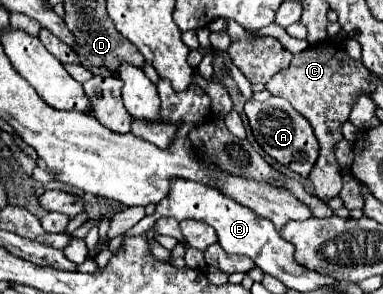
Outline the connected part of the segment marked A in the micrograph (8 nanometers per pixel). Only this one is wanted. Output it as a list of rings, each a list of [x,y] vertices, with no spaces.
[[[268,98],[262,104],[256,100],[248,100],[244,106],[244,112],[248,116],[248,122],[250,122],[250,128],[252,128],[256,142],[262,144],[262,150],[268,156],[272,156],[280,164],[288,166],[290,170],[298,172],[300,176],[310,174],[310,170],[314,168],[316,158],[318,158],[318,140],[312,132],[310,122],[300,112],[296,112],[288,100]]]

